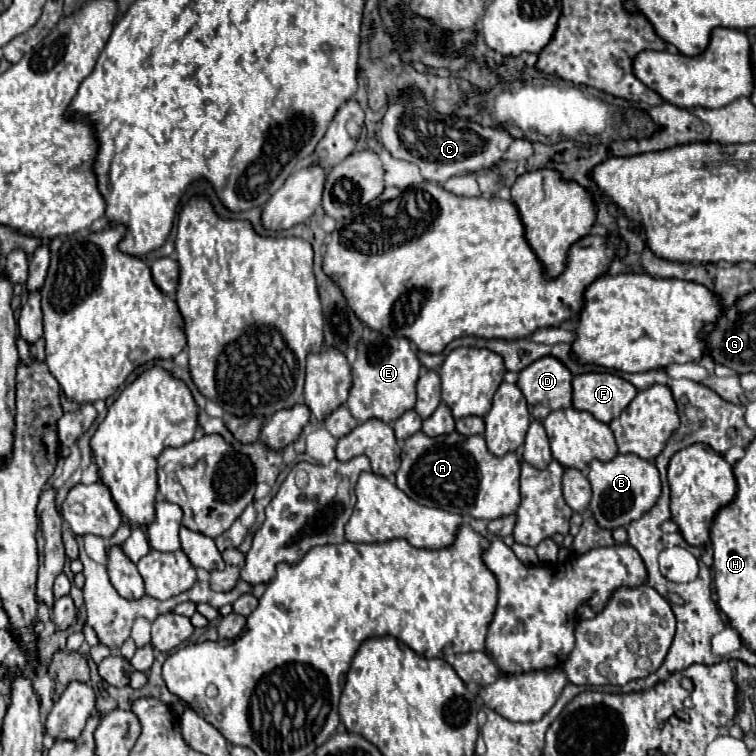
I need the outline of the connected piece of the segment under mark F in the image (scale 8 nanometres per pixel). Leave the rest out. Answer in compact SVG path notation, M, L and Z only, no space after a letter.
M587 372L573 378L573 406L609 424L635 398L637 388L611 372Z

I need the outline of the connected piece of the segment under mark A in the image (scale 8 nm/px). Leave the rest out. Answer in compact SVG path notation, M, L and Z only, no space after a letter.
M457 430L449 436L425 436L417 432L403 444L401 466L397 470L397 486L423 506L441 508L459 516L479 520L495 520L515 514L519 496L521 462L515 452L493 456L487 450L483 434L461 436Z

